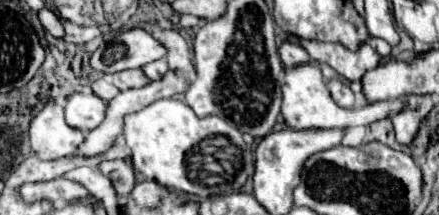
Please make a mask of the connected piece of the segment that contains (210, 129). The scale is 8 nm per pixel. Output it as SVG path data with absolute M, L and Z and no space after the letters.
M163 98L163 100L157 100L153 104L145 106L139 112L125 116L125 142L131 150L133 168L137 172L141 172L145 178L157 180L159 184L163 184L171 190L181 190L181 192L193 194L197 198L205 198L205 190L209 186L201 186L201 184L195 184L189 180L187 168L183 166L183 158L195 144L199 144L205 138L219 136L219 134L227 136L237 148L245 148L249 152L249 148L243 142L243 136L237 128L229 126L225 120L221 120L217 116L197 118L195 112L183 100Z

